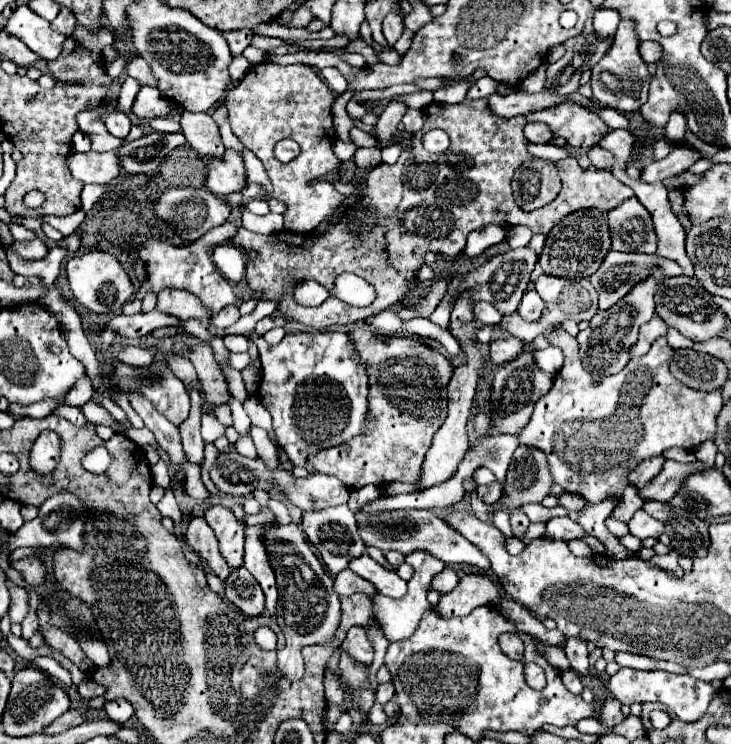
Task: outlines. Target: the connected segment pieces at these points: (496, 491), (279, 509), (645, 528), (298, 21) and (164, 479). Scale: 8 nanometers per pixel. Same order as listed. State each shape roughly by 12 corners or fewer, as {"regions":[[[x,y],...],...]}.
{"regions":[[[500,483],[478,487],[476,493],[484,503],[496,503],[502,497]],[[270,498],[272,509],[280,525],[291,523],[285,505]],[[638,509],[628,521],[634,537],[658,539],[664,533],[662,521]],[[296,9],[292,27],[306,27],[314,15],[306,9]],[[168,464],[151,466],[154,485],[170,487]]]}

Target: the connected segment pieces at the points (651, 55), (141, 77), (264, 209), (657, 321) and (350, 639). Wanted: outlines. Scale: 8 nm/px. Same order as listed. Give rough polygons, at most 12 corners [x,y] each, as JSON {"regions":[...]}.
{"regions":[[[654,41],[640,43],[640,57],[644,63],[658,61],[662,49]],[[142,57],[130,61],[128,75],[140,85],[158,87],[150,65]],[[252,199],[240,207],[256,215],[266,215],[268,203],[264,199]],[[660,317],[642,325],[638,341],[630,347],[630,359],[646,355],[658,337],[666,335]],[[352,627],[342,645],[370,665],[374,647],[366,627]]]}

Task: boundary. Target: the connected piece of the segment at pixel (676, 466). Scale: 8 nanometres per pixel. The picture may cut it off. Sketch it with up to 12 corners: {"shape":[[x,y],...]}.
{"shape":[[666,461],[642,499],[670,501],[686,477],[706,471],[702,461]]}

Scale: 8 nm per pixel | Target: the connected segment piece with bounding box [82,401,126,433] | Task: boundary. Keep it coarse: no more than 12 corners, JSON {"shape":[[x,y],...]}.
{"shape":[[88,401],[82,407],[86,419],[94,425],[106,425],[114,433],[126,433],[98,403]]}

